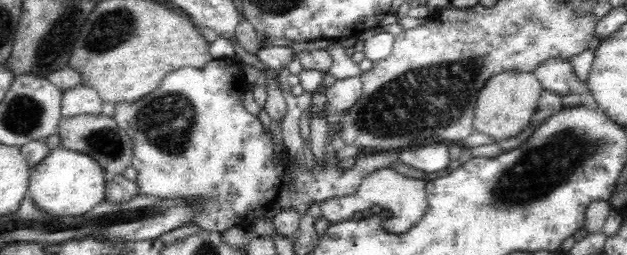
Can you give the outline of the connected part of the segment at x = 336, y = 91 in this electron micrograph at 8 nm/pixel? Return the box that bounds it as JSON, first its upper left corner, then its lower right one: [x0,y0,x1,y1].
[326,75,363,120]

